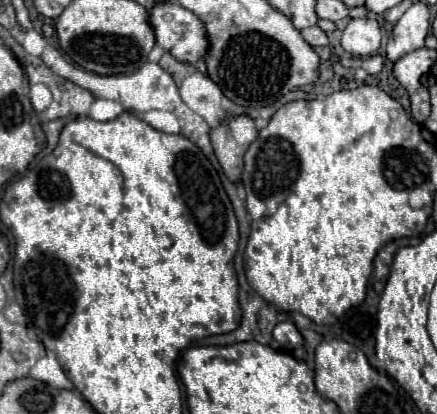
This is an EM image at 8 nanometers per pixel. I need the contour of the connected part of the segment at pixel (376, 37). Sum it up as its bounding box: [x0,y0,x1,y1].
[341,17,381,59]

